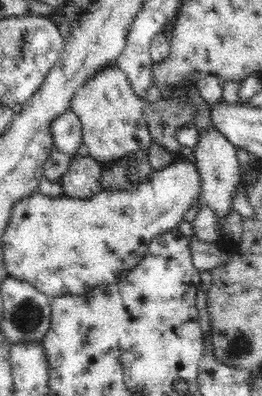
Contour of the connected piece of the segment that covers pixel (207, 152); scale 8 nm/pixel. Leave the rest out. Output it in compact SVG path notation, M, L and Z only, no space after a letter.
M218 130L200 132L198 144L194 146L195 165L199 170L201 185L198 202L205 204L213 210L220 219L220 225L224 225L227 216L232 212L232 194L236 188L243 185L244 176L239 169L237 148Z

